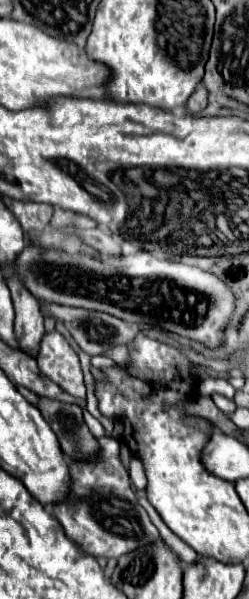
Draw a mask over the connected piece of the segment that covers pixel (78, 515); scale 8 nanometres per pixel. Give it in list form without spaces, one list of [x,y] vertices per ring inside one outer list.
[[[100,438],[100,458],[96,464],[70,462],[72,492],[66,500],[54,506],[54,516],[62,524],[68,538],[94,558],[120,558],[140,546],[162,540],[146,510],[136,502],[128,482],[128,470],[120,462],[120,444],[114,438]]]

